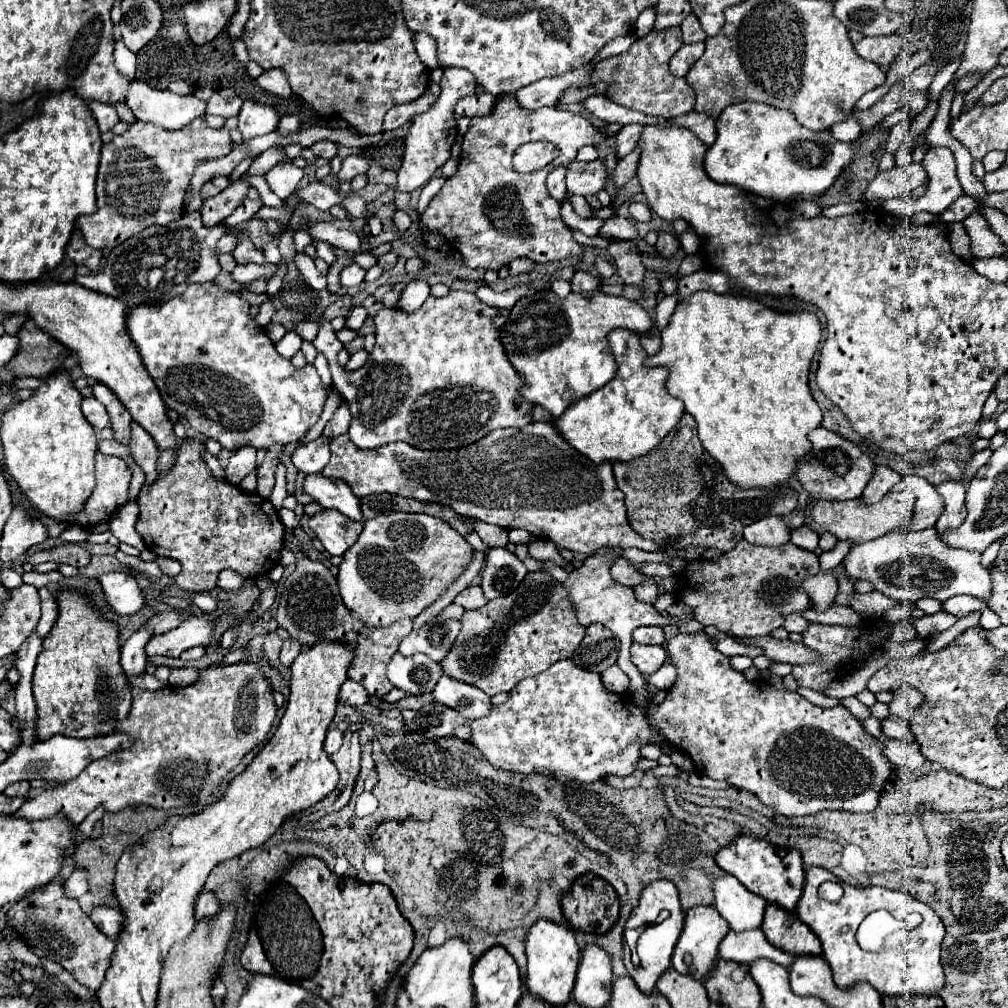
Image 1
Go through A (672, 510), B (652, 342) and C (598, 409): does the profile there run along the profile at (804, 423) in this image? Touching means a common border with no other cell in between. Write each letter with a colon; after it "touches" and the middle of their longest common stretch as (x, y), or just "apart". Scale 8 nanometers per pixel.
A: touches (721, 465)
B: touches (658, 350)
C: touches (665, 381)

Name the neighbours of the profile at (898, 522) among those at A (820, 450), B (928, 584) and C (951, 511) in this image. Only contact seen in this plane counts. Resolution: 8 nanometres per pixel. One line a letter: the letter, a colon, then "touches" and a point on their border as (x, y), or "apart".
A: touches (838, 500)
B: touches (880, 535)
C: apart

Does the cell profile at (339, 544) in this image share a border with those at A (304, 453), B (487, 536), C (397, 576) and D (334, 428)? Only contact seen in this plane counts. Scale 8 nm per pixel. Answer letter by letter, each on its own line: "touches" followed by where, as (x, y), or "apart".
A: apart
B: apart
C: touches (357, 539)
D: apart

